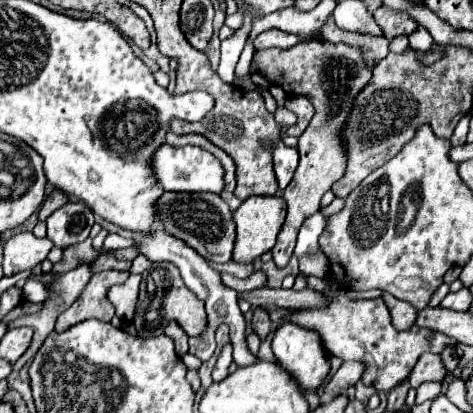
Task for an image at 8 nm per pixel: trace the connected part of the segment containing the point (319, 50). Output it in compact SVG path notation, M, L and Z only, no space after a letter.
M308 41L298 43L290 49L264 49L256 51L254 61L258 65L258 71L270 81L280 85L290 97L306 95L316 109L316 115L308 129L300 135L298 151L300 151L300 163L294 171L292 183L284 189L284 201L288 205L286 219L280 229L278 241L272 249L272 259L276 267L286 267L294 247L296 247L296 235L302 227L302 223L314 215L320 209L322 195L344 175L346 169L346 147L342 143L342 127L348 119L348 113L352 109L354 97L362 91L366 85L366 79L370 79L370 71L364 65L364 57L360 49L344 45L344 43L324 43L324 41Z

